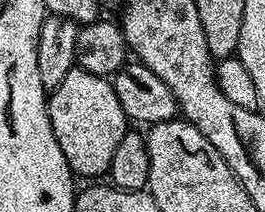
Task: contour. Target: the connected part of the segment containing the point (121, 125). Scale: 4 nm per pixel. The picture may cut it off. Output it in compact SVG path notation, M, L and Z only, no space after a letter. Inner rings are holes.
M75 67L64 83L49 94L48 108L56 143L60 143L71 171L79 178L105 178L110 172L112 155L116 155L116 147L120 147L120 139L128 131L128 119L124 107L120 107L120 99L116 99L113 84L105 77Z

